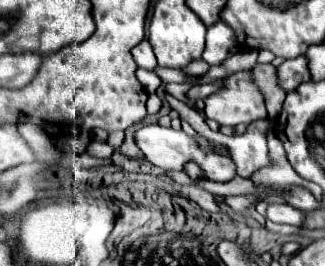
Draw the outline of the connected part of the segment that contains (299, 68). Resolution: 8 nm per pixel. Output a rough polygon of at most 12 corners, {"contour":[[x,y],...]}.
{"contour":[[291,58],[279,66],[279,84],[291,92],[309,82],[307,58]]}

